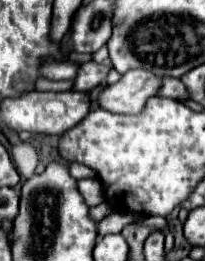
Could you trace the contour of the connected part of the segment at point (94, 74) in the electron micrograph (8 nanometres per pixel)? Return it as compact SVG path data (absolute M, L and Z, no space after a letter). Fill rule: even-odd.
M94 61L82 63L80 69L78 69L78 75L74 77L72 91L90 91L90 89L94 89L96 85L100 85L104 81L108 71L110 71L108 67L104 67L100 63L94 63Z

